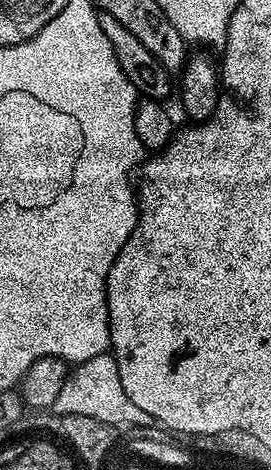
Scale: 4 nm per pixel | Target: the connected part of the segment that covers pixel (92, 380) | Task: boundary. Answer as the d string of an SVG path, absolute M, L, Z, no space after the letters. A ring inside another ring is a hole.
M108 352L77 365L77 368L67 375L52 410L57 417L83 414L84 417L96 418L97 421L113 428L120 428L122 424L151 427L154 422L151 415L141 410L140 406L132 402L125 393L123 383L120 381L119 367L116 366L114 356Z

